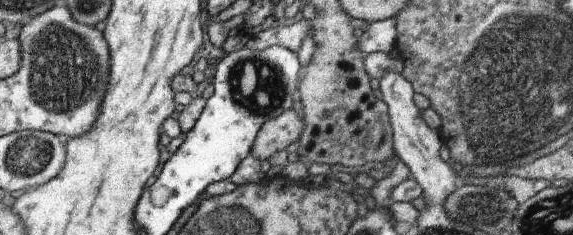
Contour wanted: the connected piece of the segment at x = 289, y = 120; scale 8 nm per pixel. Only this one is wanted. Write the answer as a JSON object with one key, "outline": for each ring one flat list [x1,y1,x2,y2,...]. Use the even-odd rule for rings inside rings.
{"outline":[[293,108,287,110,262,125,250,155,259,161,269,159,274,152,284,150,289,144,298,140,302,131,302,115,294,112]]}

